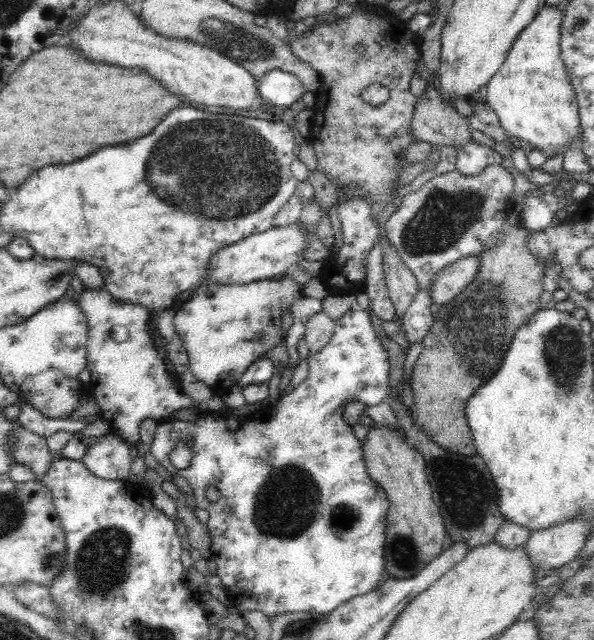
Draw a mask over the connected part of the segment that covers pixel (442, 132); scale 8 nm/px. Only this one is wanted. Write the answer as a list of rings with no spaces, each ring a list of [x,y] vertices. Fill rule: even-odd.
[[[426,77],[428,82],[425,94],[416,98],[416,103],[413,109],[413,116],[410,120],[411,134],[417,142],[428,142],[432,146],[456,146],[461,149],[461,146],[473,142],[471,128],[467,123],[467,117],[463,117],[457,113],[456,109],[442,101],[438,90],[435,89],[432,81]]]

